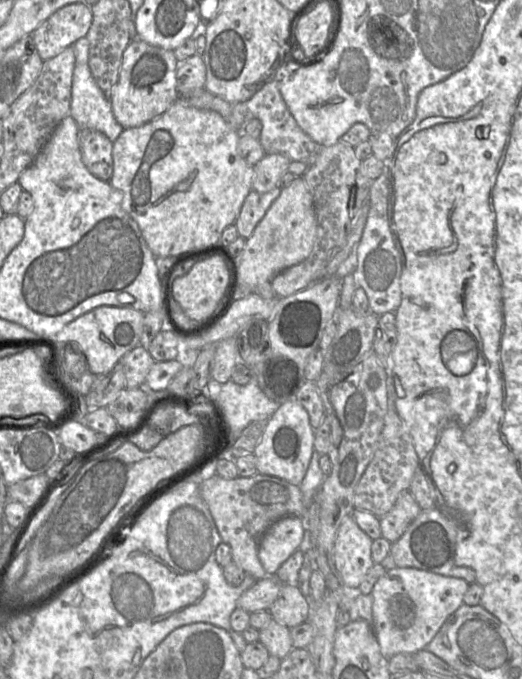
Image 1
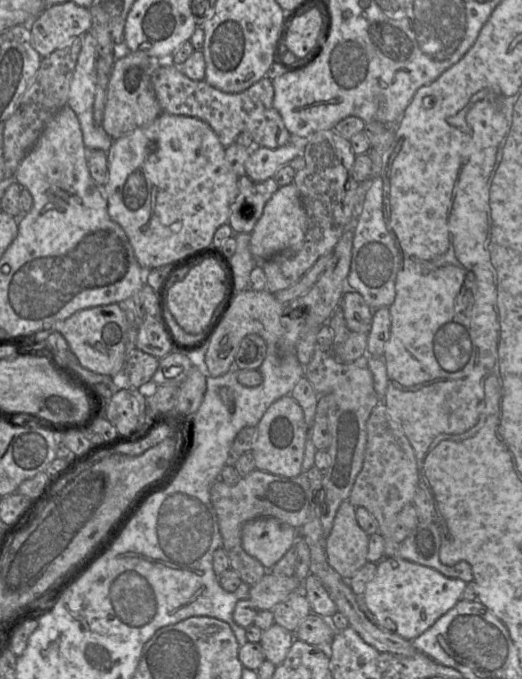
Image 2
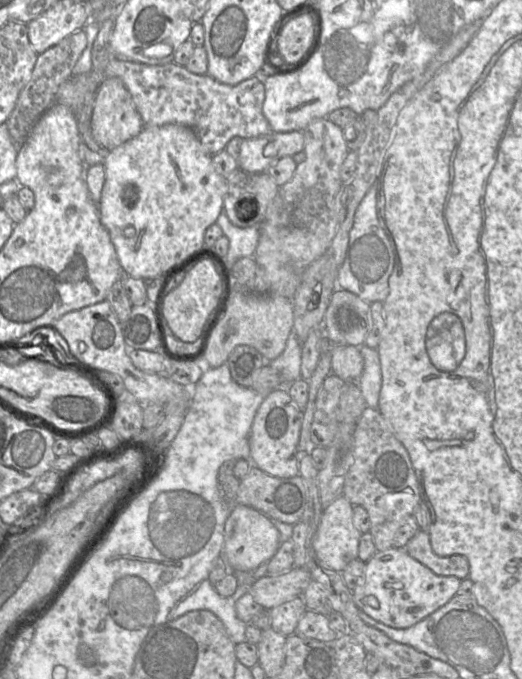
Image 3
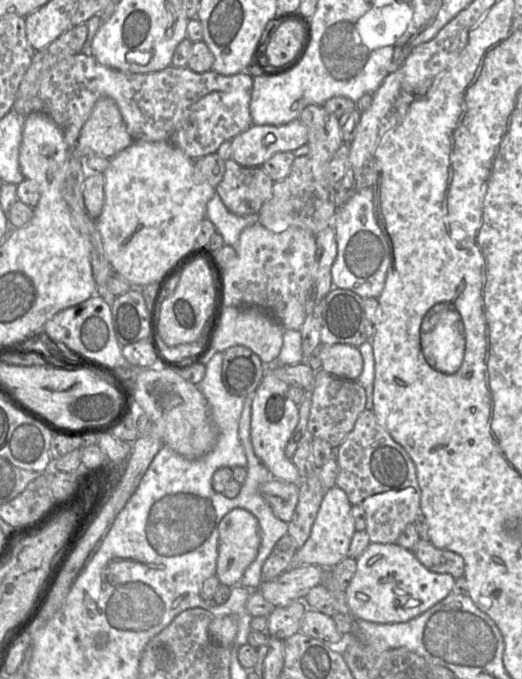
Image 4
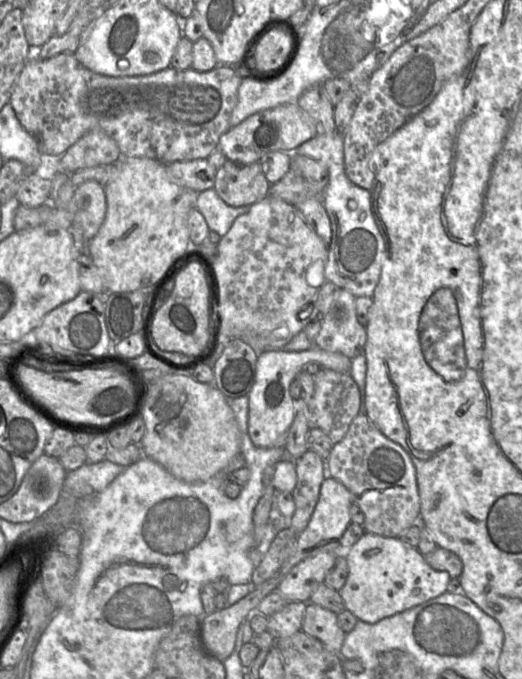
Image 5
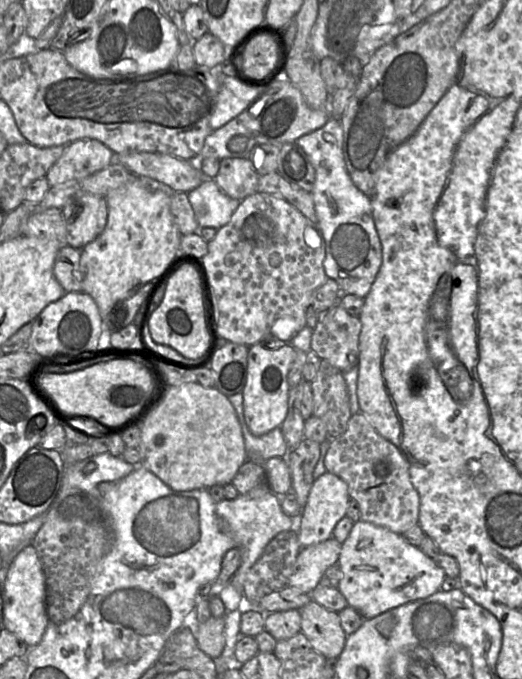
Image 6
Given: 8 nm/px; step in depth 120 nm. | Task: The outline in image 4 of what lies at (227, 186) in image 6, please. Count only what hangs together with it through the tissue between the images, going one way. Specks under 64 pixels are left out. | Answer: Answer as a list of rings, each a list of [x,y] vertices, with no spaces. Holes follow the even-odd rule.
[[[232,159],[225,161],[225,173],[215,187],[225,207],[237,216],[258,214],[262,206],[272,197],[273,181],[262,167],[243,167]]]

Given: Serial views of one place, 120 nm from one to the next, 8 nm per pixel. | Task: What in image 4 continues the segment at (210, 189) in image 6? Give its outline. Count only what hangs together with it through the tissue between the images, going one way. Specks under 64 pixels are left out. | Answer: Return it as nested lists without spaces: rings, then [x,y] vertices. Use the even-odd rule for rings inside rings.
[[[216,193],[206,205],[206,218],[213,223],[224,244],[228,246],[235,246],[241,232],[259,222],[258,214],[237,216],[231,213]]]

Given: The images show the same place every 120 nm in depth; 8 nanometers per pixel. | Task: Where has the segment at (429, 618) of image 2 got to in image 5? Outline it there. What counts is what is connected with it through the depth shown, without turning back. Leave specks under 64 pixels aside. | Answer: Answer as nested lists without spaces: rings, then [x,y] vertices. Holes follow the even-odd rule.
[[[365,532],[348,552],[340,553],[346,553],[349,572],[338,592],[346,610],[368,624],[375,624],[444,594],[451,579],[447,571],[431,568],[417,548],[398,537]]]

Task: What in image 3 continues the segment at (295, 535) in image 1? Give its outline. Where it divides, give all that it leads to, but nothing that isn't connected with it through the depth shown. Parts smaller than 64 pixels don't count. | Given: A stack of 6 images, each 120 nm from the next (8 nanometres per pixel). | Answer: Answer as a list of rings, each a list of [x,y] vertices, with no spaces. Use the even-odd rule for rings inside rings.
[[[249,506],[233,507],[224,525],[223,546],[223,556],[231,570],[253,572],[275,555],[280,544],[279,531],[268,516]]]

